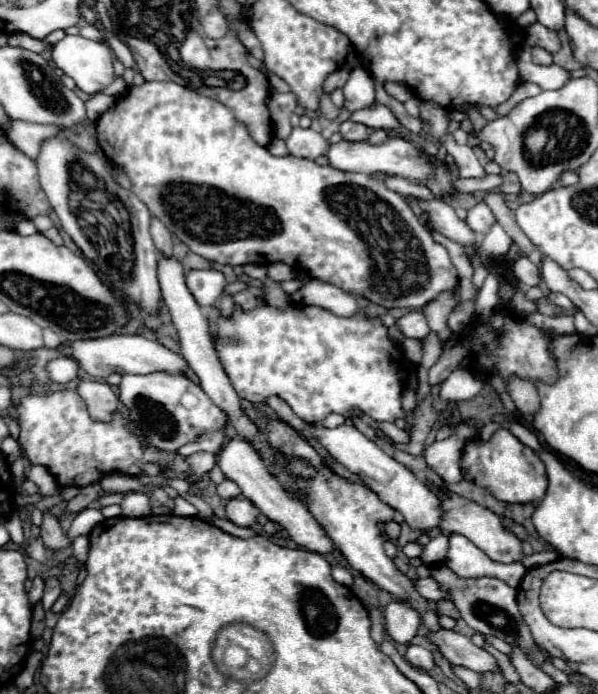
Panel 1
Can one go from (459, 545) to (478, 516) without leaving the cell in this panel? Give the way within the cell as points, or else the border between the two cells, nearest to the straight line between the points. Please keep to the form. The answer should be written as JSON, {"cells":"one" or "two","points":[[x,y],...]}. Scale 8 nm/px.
{"cells":"two","points":[[449,534],[456,533],[466,536],[470,542],[473,542],[496,562],[512,565],[520,560]]}

